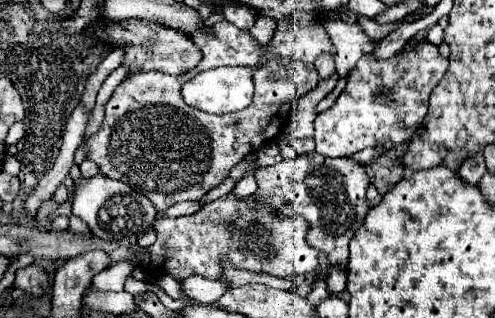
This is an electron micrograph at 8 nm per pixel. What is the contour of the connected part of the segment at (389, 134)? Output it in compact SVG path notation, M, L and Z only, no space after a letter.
M421 41L413 49L405 47L399 53L395 53L391 59L375 59L373 55L363 55L357 65L351 69L347 77L347 85L337 97L335 105L315 119L315 151L325 157L349 157L365 147L377 147L377 149L391 149L407 143L413 133L419 129L427 115L429 105L429 93L433 87L441 81L441 77L447 71L449 61L439 55L437 47L429 41Z

